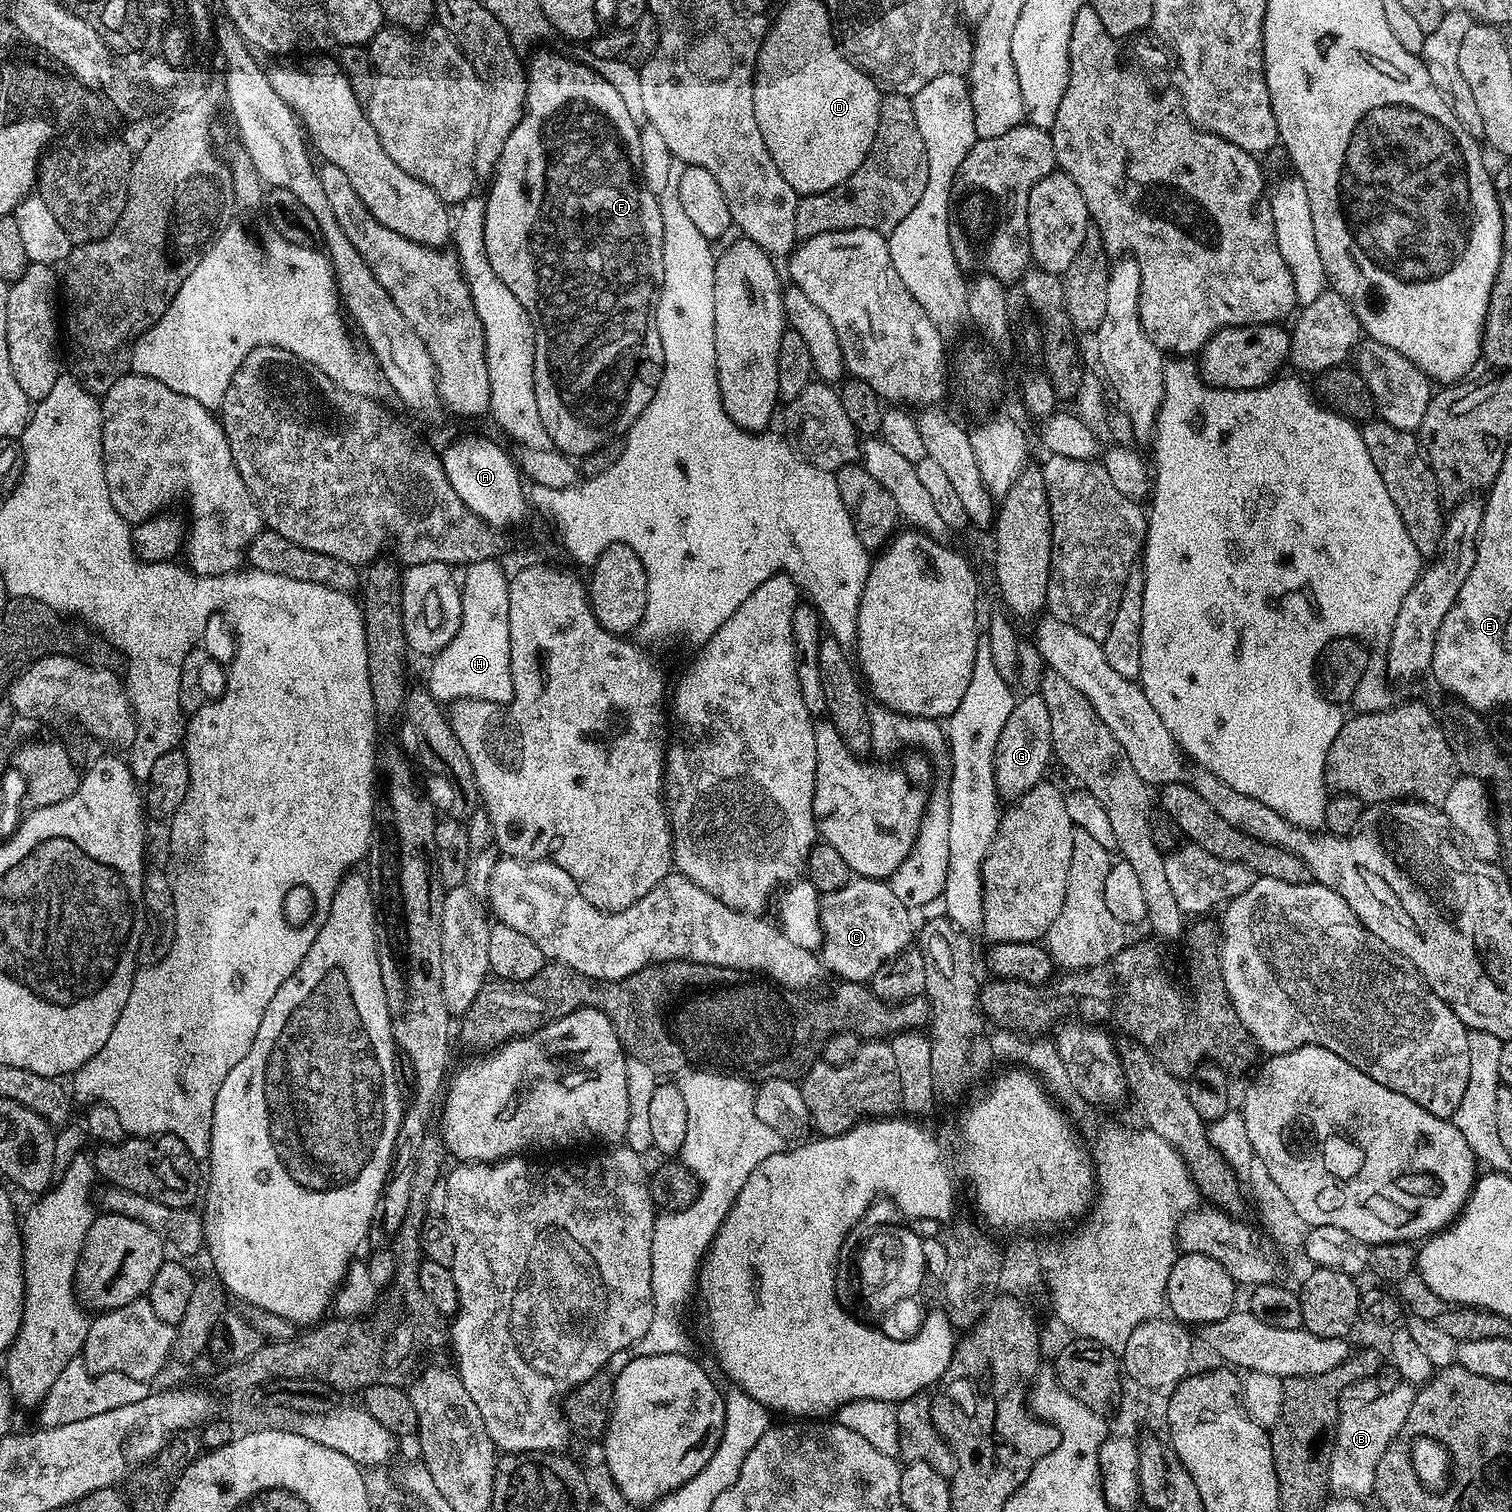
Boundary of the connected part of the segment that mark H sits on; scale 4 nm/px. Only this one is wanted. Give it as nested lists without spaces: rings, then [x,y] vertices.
[[[483,560],[482,562],[474,562],[467,565],[463,569],[464,580],[462,576],[462,583],[460,584],[460,601],[462,602],[462,618],[460,619],[460,629],[458,634],[454,634],[454,638],[450,638],[450,642],[444,649],[436,653],[431,657],[430,664],[432,669],[428,672],[428,681],[426,681],[426,687],[428,693],[434,697],[434,699],[441,702],[455,702],[458,700],[485,700],[486,702],[494,702],[495,704],[509,704],[512,701],[512,695],[516,692],[516,685],[514,683],[514,677],[512,675],[512,661],[514,659],[514,653],[512,653],[512,632],[514,636],[514,628],[510,623],[510,617],[508,615],[508,581],[509,577],[504,576],[504,572],[499,568],[499,563],[496,560]]]

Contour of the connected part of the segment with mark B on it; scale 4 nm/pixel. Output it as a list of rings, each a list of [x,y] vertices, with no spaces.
[[[1402,1382],[1394,1390],[1380,1393],[1374,1402],[1341,1411],[1336,1424],[1336,1439],[1332,1441],[1332,1457],[1328,1463],[1328,1488],[1336,1491],[1333,1493],[1353,1498],[1373,1495],[1378,1462],[1382,1462],[1382,1454],[1386,1454],[1388,1447],[1403,1433],[1416,1394],[1417,1389],[1413,1385]]]

